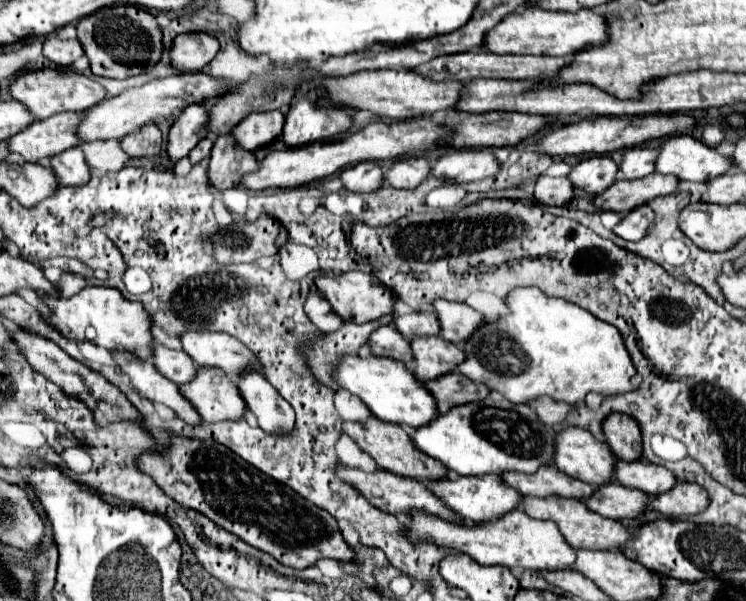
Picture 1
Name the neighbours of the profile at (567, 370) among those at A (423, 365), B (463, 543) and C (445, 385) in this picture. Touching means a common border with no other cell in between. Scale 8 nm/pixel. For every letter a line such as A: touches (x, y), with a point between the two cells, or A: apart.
A: touches (464, 357)
B: apart
C: touches (474, 381)

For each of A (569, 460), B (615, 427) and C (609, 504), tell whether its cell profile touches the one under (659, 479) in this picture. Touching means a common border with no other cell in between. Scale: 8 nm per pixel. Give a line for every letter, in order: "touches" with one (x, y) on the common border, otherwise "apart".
A: touches (614, 469)
B: touches (630, 461)
C: touches (634, 487)

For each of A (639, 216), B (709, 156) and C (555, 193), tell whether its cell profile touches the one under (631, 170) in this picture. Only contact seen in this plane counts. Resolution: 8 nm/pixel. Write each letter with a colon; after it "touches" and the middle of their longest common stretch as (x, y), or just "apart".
A: apart
B: touches (656, 159)
C: apart

